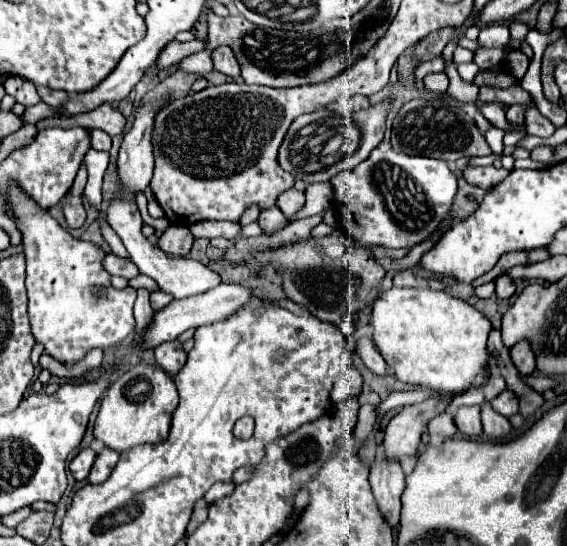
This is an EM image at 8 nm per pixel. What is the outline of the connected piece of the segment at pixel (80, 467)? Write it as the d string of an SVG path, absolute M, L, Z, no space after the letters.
M83 448L83 450L71 460L69 470L71 470L71 474L73 474L73 478L75 478L77 482L81 482L81 480L85 480L85 478L89 476L89 470L91 470L91 466L93 466L93 460L95 460L95 452L93 452L91 448Z

